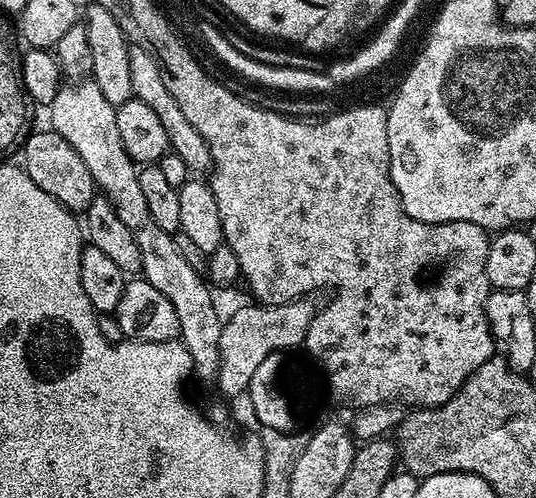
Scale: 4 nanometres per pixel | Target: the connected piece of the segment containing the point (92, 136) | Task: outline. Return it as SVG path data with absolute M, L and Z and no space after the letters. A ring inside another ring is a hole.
M68 82L60 87L58 94L54 94L47 112L52 119L51 131L62 134L62 138L66 138L66 142L70 142L74 150L78 150L78 158L86 162L86 170L90 170L97 189L114 206L126 230L134 234L134 242L138 242L138 250L142 253L142 279L150 282L150 286L156 287L161 294L166 294L166 299L173 304L175 312L178 313L178 339L186 346L186 350L190 350L195 379L198 378L210 386L215 385L220 369L220 343L224 320L212 301L213 289L198 269L190 266L186 258L182 258L178 246L174 246L173 233L162 230L162 226L154 222L150 210L146 210L146 197L142 195L142 186L138 183L138 165L130 158L130 154L126 154L122 146L122 134L118 130L116 117L117 109L110 102L106 102L102 90L98 90L96 84Z

